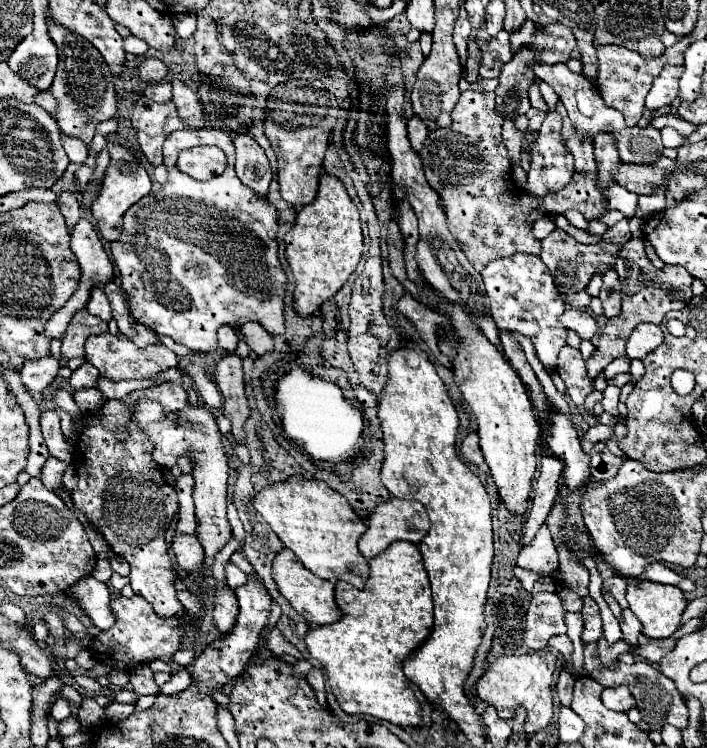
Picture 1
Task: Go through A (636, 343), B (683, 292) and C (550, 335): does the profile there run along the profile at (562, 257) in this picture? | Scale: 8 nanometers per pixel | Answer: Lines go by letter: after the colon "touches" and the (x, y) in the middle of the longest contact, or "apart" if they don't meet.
A: apart
B: touches (617, 256)
C: touches (550, 274)

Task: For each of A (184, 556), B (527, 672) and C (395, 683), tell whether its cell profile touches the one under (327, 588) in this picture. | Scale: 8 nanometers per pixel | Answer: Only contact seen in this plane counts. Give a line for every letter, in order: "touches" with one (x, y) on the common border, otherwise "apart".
A: apart
B: apart
C: touches (337, 607)

